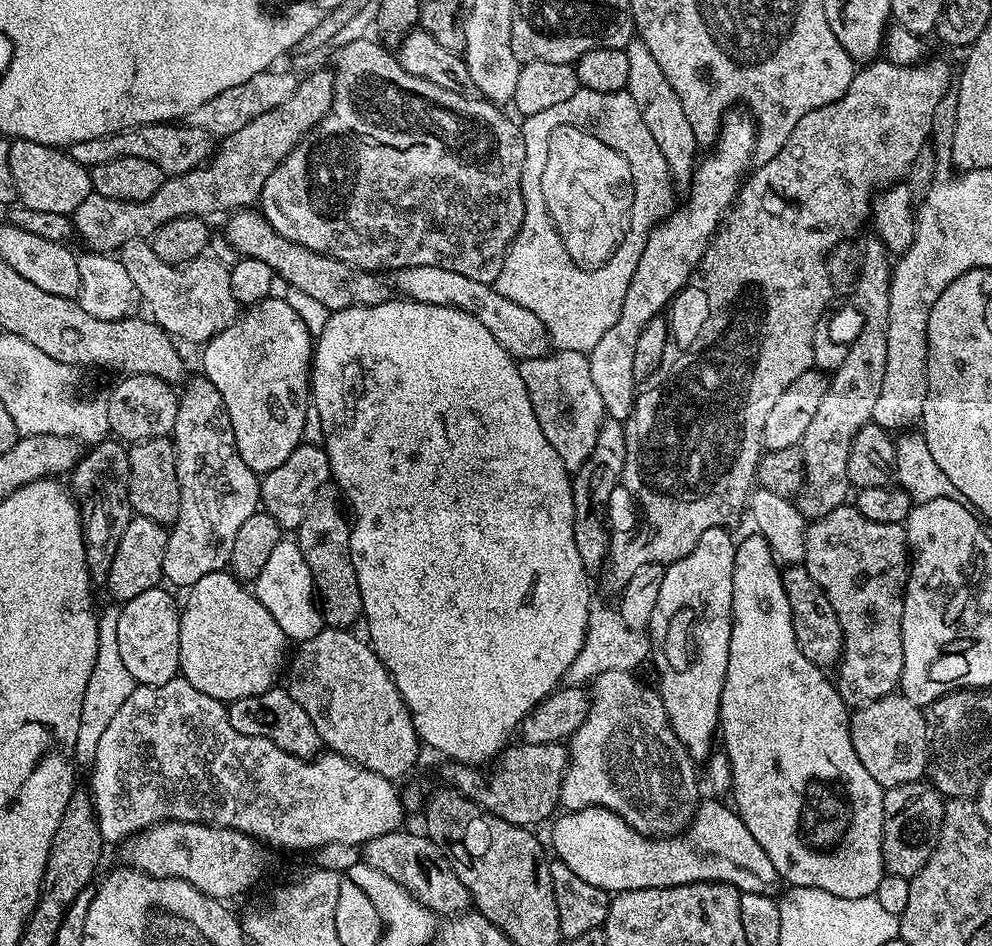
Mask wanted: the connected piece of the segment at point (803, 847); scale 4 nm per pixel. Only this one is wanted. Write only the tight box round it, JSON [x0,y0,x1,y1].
[718,534,886,898]

